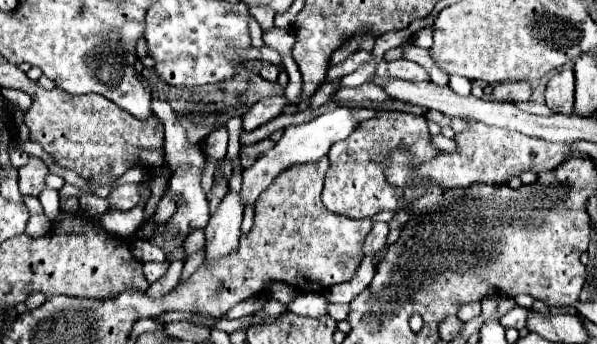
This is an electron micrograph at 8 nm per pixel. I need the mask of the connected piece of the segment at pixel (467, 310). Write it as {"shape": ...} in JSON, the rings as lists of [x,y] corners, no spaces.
{"shape":[[[471,301],[471,303],[465,303],[465,305],[461,307],[461,311],[457,313],[457,317],[465,323],[465,321],[477,317],[479,313],[481,313],[481,303],[479,303],[479,301]]]}

